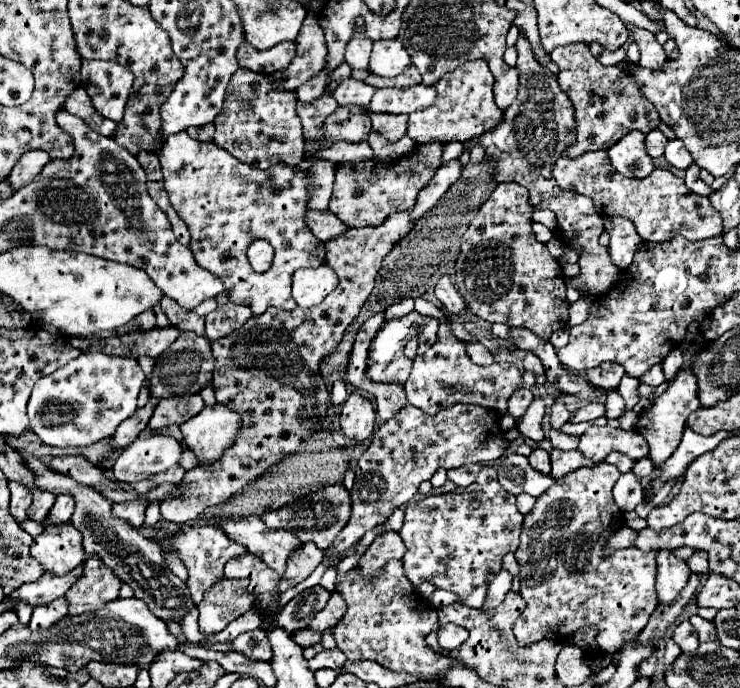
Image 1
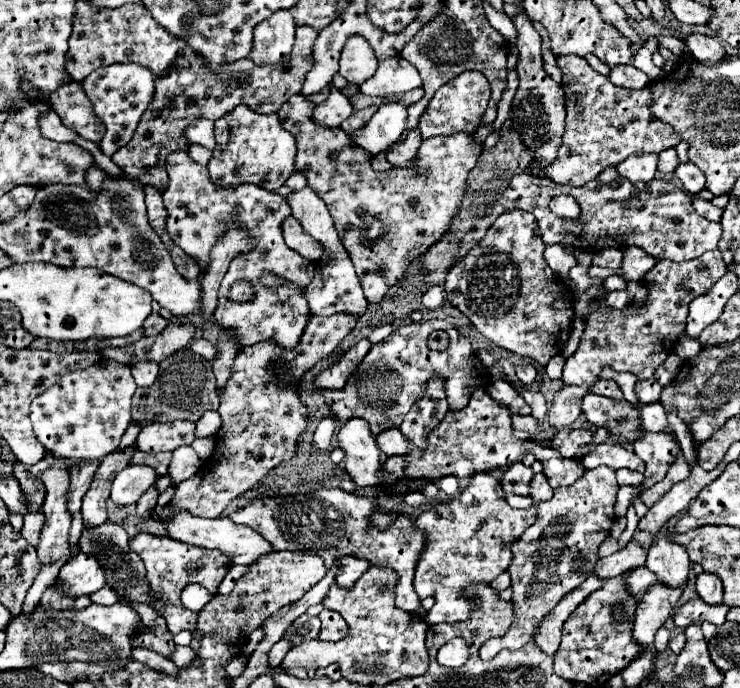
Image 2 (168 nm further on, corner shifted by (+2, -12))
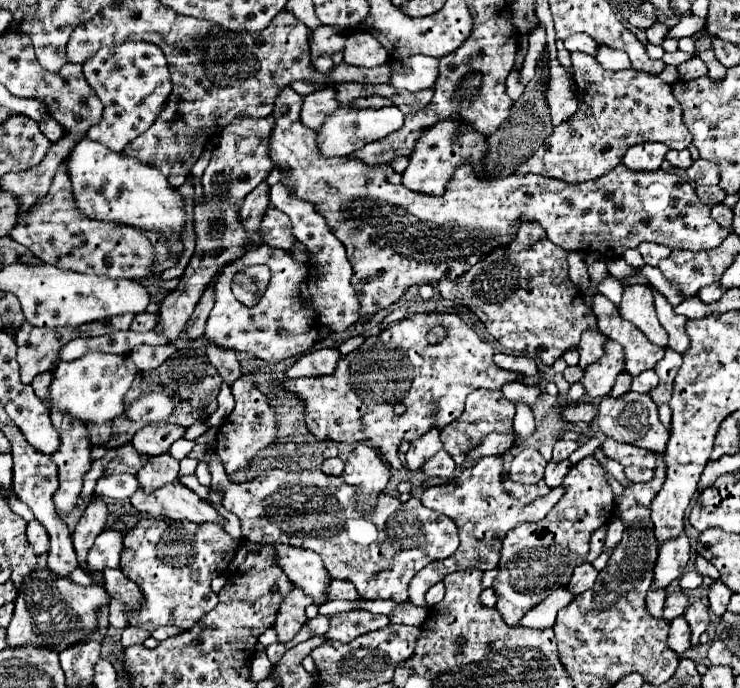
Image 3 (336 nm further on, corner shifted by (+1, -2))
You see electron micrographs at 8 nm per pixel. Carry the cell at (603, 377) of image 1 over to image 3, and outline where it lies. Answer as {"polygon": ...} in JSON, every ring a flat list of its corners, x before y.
{"polygon":[[622,372,622,374,616,378,616,382,614,382,612,390,610,390,610,396,616,398,616,396,628,392,628,390,630,390,630,382,632,382,632,376,630,376,628,372]]}

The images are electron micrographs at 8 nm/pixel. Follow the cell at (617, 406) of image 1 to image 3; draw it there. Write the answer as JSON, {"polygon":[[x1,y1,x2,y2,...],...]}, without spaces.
{"polygon":[[590,436,590,438,586,438,586,442,584,442,576,452,572,452,570,462,572,462,572,464,576,464,576,462,580,462,582,458,586,458,586,456,594,454,598,448,600,448,600,440,598,440,596,436]]}

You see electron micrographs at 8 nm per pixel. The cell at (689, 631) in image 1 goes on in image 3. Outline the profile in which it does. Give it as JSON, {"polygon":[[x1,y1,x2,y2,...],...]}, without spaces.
{"polygon":[[684,616,676,618,670,622,670,632,668,632,668,646,674,652,684,652,686,648,690,648,690,628,684,620]]}

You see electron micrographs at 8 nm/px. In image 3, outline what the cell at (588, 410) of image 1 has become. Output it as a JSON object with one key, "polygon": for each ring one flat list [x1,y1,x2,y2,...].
{"polygon":[[558,440,558,442,554,444,552,460,554,460,554,462,562,462,562,460,566,460,578,446,580,446,580,444,578,444,576,440]]}

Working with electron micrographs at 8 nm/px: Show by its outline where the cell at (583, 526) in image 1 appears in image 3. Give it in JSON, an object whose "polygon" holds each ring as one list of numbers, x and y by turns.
{"polygon":[[594,456,574,464,562,482,562,488,564,496,544,520,536,524,520,524,504,538,498,564,500,574,492,588,498,594,496,608,508,626,518,626,528,610,538,606,552,594,552,590,566,586,574,566,586,562,592,532,598,526,608,524,616,514,614,494,606,480,606,470]]}

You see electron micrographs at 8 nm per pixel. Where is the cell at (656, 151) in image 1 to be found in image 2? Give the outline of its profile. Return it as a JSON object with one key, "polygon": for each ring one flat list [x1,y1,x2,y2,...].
{"polygon":[[673,148,659,154,659,172,663,172,663,174,675,172,677,166,679,166,679,160,677,160,677,152]]}

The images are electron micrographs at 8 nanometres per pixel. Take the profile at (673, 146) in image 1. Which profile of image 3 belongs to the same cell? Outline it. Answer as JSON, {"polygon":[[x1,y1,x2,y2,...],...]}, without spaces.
{"polygon":[[694,160,694,164,686,170,690,182,694,184,718,184,718,168,708,160]]}

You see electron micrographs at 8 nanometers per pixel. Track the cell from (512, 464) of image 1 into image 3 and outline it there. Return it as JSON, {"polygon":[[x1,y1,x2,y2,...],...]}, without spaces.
{"polygon":[[524,448,510,462,510,478,518,484,536,484,544,476,546,460,534,448]]}

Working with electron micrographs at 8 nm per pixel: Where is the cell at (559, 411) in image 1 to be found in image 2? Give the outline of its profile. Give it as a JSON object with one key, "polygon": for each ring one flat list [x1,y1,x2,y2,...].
{"polygon":[[589,384,583,386,563,386,551,404,551,410,547,414,549,426,555,430,561,430,569,424,573,424,581,414,581,400,591,392]]}

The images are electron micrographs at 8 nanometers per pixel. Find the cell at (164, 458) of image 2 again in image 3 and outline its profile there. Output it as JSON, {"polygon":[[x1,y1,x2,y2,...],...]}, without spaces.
{"polygon":[[124,444,118,448,116,458,106,466,106,472,108,474,118,474,118,472,134,472,136,474,146,464,146,460,150,460,150,456,138,454,132,444]]}

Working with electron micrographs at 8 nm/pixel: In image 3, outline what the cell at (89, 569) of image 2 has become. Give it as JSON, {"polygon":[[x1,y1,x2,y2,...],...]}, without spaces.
{"polygon":[[104,530,98,534,90,554,86,558,88,572,104,572,106,568,118,568,118,558,122,552,122,534,116,530]]}

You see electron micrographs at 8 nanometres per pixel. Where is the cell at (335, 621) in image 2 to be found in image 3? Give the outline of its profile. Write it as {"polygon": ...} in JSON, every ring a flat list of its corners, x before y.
{"polygon":[[350,610,342,614,330,616,330,628,326,632,326,638,334,638,340,642,352,642,354,638,384,628,390,624,388,616,372,614,366,610]]}

